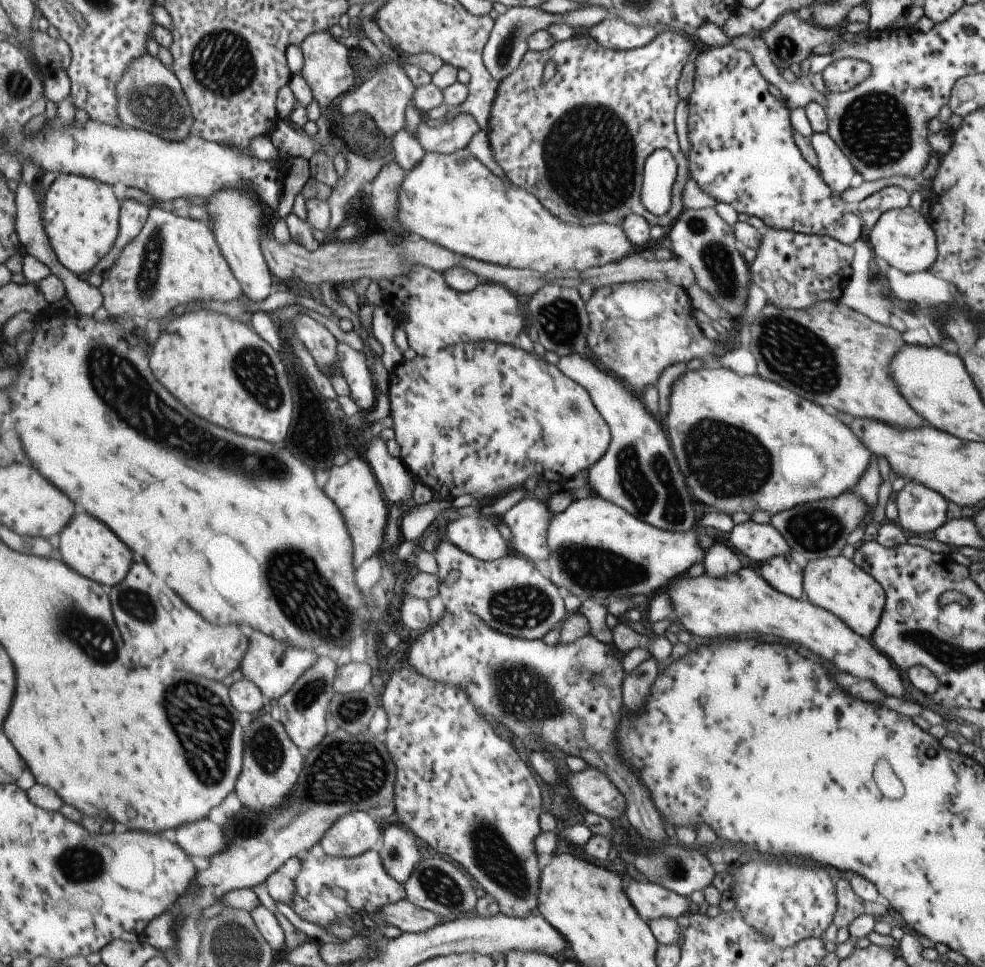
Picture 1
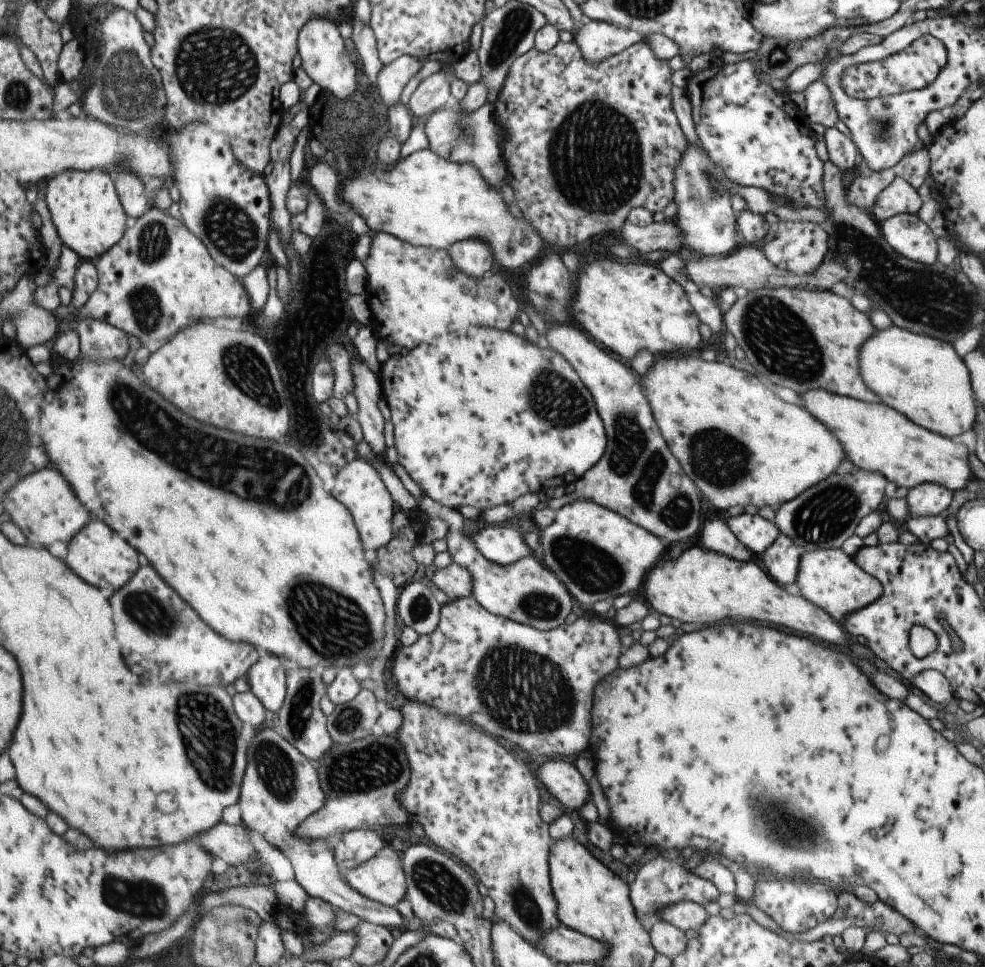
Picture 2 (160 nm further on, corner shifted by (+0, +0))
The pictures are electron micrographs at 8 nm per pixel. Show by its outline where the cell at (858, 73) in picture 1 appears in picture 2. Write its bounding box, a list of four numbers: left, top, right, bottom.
[840,35,946,100]

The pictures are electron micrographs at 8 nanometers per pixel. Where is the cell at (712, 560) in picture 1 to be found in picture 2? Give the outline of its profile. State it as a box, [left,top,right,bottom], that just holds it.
[700,517,751,561]

